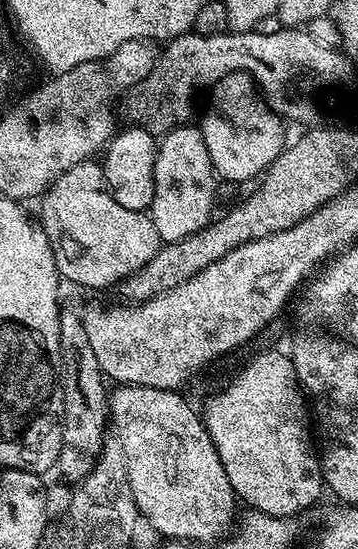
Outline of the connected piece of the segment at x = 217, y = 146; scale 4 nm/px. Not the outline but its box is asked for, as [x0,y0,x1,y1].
[199,73,287,183]

